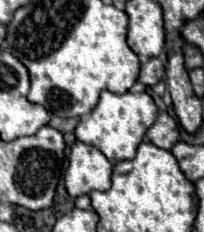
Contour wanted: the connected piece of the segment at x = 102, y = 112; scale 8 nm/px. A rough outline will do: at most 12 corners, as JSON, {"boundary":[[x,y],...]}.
{"boundary":[[103,91],[75,129],[117,163],[159,109],[149,93]]}

